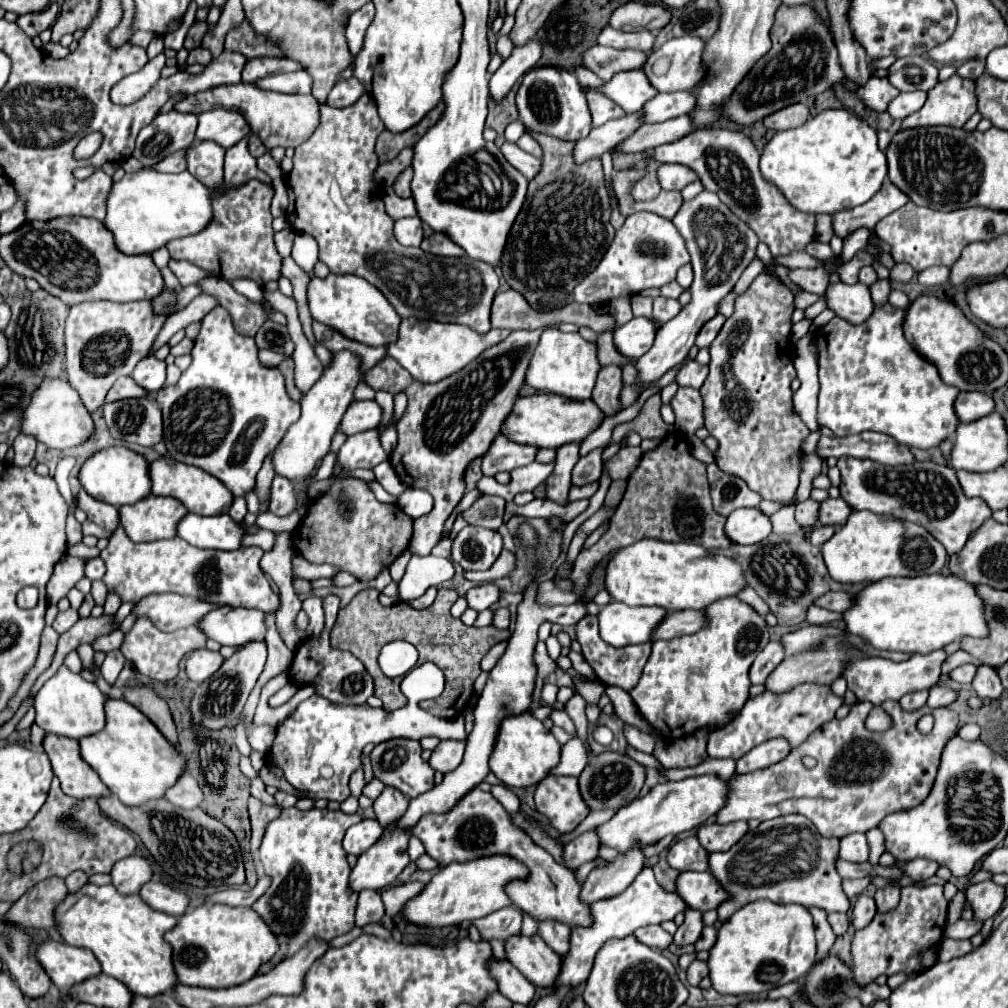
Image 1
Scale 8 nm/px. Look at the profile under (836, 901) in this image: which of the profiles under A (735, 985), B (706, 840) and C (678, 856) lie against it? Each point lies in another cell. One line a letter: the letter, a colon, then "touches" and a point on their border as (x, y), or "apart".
A: touches (765, 899)
B: touches (731, 846)
C: touches (707, 861)

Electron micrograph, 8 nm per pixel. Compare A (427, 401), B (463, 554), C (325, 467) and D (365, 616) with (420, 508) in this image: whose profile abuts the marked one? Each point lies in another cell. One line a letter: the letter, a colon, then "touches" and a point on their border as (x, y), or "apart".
A: touches (429, 495)
B: apart
C: apart
D: apart

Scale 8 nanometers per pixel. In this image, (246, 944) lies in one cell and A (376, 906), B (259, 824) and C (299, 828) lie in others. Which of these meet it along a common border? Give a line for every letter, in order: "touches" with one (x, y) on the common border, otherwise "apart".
A: apart
B: apart
C: touches (271, 933)

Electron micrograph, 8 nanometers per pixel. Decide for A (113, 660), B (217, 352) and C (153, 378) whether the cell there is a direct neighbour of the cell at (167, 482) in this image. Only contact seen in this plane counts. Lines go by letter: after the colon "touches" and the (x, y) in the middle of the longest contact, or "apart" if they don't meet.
A: apart
B: touches (205, 471)
C: apart

